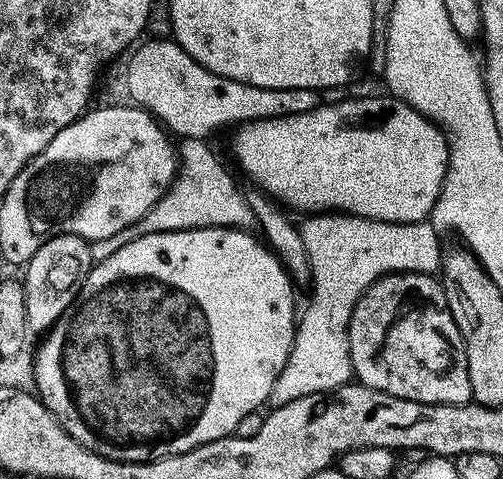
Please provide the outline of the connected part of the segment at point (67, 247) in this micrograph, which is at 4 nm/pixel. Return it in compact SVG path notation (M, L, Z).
M73 235L52 238L35 254L27 264L23 282L27 297L27 323L31 334L47 334L67 316L70 307L68 293L79 283L82 273L91 270L93 265L91 244Z

